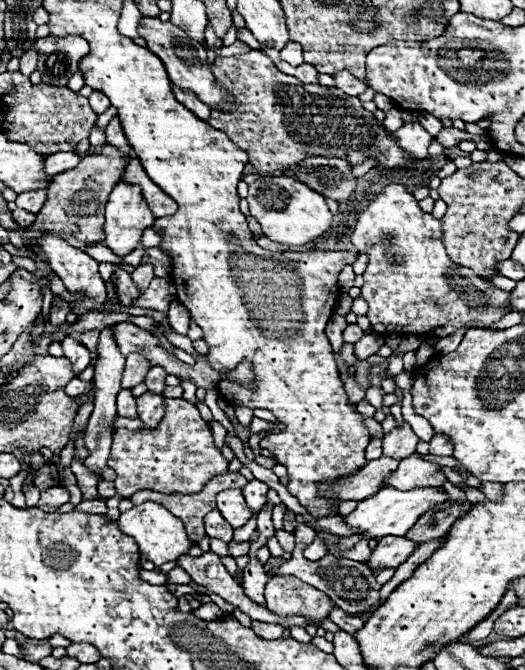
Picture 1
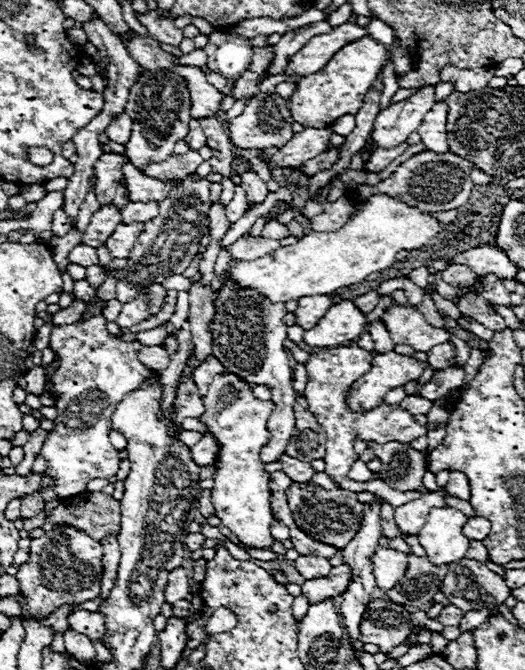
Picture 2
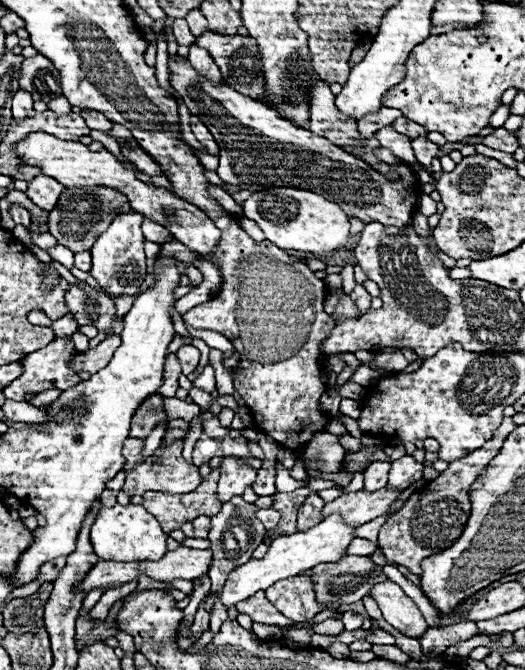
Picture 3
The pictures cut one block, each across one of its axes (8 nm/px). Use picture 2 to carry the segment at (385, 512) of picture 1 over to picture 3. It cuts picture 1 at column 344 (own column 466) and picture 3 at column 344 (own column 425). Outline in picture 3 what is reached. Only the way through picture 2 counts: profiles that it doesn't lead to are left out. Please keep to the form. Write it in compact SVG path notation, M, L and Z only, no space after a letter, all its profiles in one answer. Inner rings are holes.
M338 514L326 516L320 524L312 526L304 532L294 532L290 536L278 536L272 540L264 558L250 558L246 564L234 568L228 574L218 598L226 608L232 608L234 604L254 596L254 592L258 592L258 590L266 590L268 586L272 586L278 580L298 576L302 572L306 572L308 568L314 568L316 564L322 564L322 562L336 562L342 558L342 552L348 548L352 538L354 538L354 528L346 526Z

